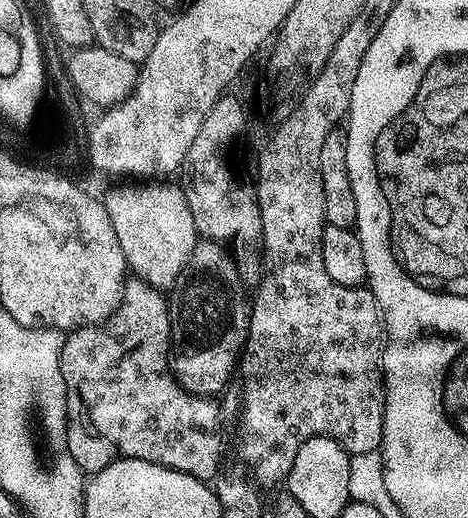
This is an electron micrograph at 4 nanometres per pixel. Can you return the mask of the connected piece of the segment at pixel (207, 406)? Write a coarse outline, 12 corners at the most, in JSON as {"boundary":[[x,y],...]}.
{"boundary":[[141,278],[65,337],[70,456],[211,483],[220,410],[170,369]]}

